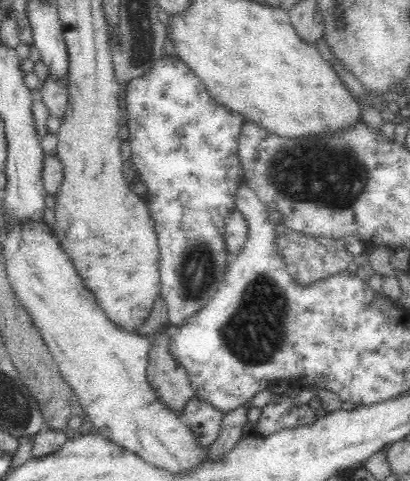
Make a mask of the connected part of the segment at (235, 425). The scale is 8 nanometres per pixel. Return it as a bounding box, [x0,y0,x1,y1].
[208,399,254,455]

